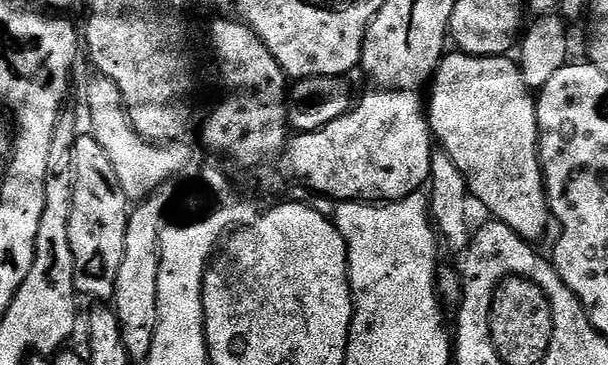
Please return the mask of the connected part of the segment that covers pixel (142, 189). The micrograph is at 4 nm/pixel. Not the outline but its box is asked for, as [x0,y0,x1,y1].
[87,77,191,201]

